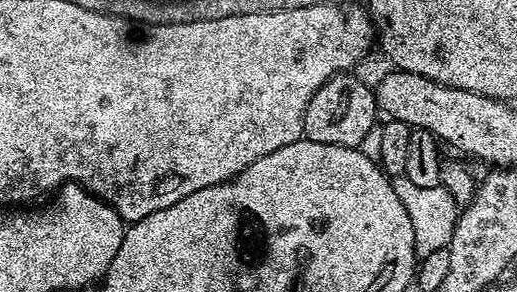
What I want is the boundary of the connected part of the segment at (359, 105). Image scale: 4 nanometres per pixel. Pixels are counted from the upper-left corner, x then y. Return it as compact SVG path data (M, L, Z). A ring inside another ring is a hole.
M357 74L333 76L307 102L307 110L303 118L304 139L311 142L323 142L327 146L347 146L359 148L360 142L367 132L378 123L379 109L374 89L369 88Z

